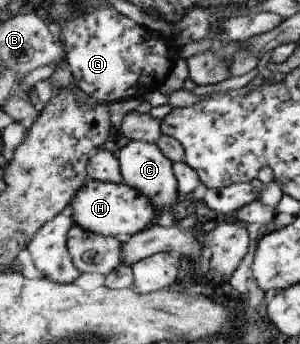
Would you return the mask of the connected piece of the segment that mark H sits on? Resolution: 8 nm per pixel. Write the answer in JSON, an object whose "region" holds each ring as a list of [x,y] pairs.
{"region":[[[91,179],[78,193],[70,208],[73,210],[75,224],[79,224],[83,229],[122,240],[130,239],[136,236],[136,233],[151,228],[159,217],[159,211],[151,198],[139,190],[124,183],[116,184]]]}

